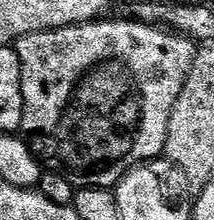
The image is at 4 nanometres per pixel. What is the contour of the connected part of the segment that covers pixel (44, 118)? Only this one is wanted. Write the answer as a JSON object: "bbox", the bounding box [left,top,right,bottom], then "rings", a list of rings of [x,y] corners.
{"bbox":[16,17,196,188],"rings":[[[103,17],[97,23],[85,23],[75,27],[65,27],[55,31],[41,31],[25,35],[17,40],[16,50],[22,66],[22,96],[24,97],[24,109],[22,110],[21,134],[26,143],[32,149],[32,153],[38,158],[46,171],[55,171],[68,181],[79,187],[108,187],[115,188],[118,182],[130,172],[133,167],[142,163],[148,163],[152,159],[159,158],[165,152],[166,138],[168,137],[168,121],[172,117],[172,109],[180,97],[180,89],[184,89],[184,81],[192,69],[192,61],[196,54],[195,40],[186,35],[180,35],[162,25],[153,23],[140,23],[133,17],[127,19],[114,19],[115,17]]]}

